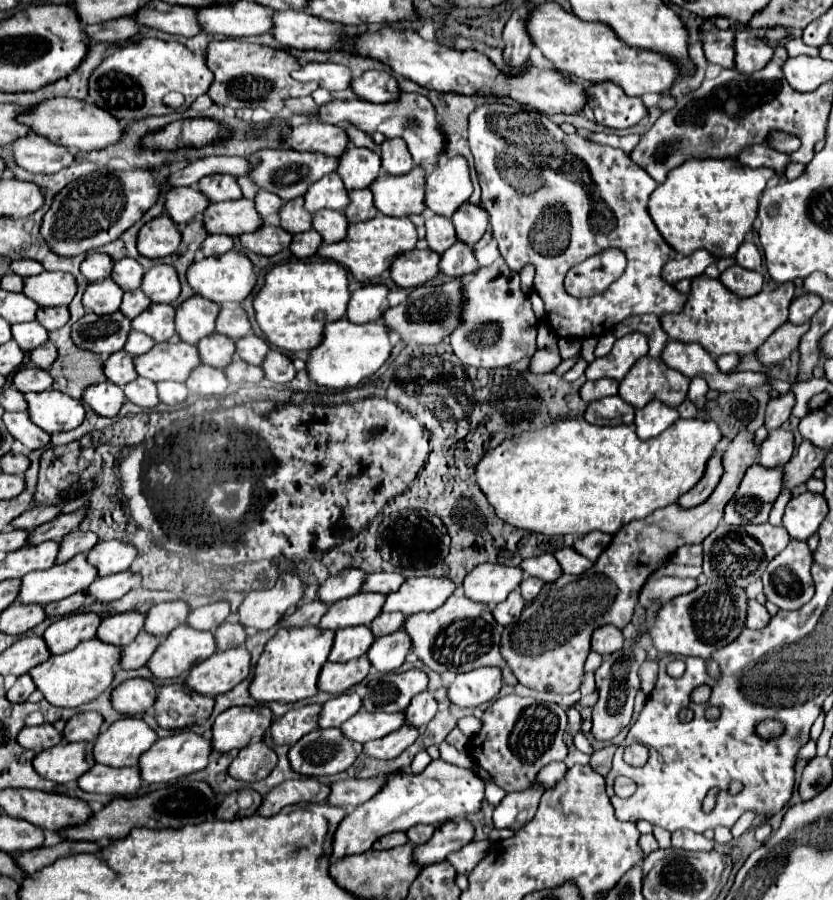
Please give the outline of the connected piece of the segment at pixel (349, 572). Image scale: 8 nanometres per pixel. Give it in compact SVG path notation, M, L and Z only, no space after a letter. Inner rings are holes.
M350 567L350 569L344 569L340 571L338 575L332 575L328 577L322 585L320 585L320 591L318 591L318 597L324 601L324 603L334 603L338 599L346 599L350 595L356 595L362 585L364 585L364 579L366 579L366 573L362 569L356 569L356 567Z

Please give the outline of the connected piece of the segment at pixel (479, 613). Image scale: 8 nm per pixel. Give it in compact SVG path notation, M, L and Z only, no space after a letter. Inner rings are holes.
M452 595L446 605L436 611L422 611L406 617L404 629L412 637L412 651L436 673L466 673L484 665L500 665L500 669L504 669L504 683L516 683L516 677L510 673L500 655L502 627L498 627L492 609L486 603L470 601L464 595Z

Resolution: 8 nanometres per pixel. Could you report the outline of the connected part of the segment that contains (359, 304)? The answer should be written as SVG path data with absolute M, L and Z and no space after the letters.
M366 285L352 293L346 317L354 323L370 323L382 319L388 311L388 287L386 285Z

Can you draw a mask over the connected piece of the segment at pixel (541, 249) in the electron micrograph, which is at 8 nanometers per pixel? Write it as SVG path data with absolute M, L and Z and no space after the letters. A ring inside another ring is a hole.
M500 103L476 109L470 117L468 131L482 187L482 207L490 215L492 235L498 241L500 255L512 271L522 271L526 265L536 267L534 291L542 297L550 329L558 337L598 337L632 315L654 313L662 317L684 309L688 295L662 279L662 269L676 257L676 251L660 237L646 209L656 181L628 153L592 143L580 135L566 135L548 115ZM524 171L540 179L538 191L528 189ZM550 173L556 173L558 179L546 179ZM548 197L562 197L566 209L562 223L568 225L568 241L562 233L552 235L546 227L552 219L548 207L552 203ZM608 247L618 247L626 253L624 274L603 293L590 299L568 295L562 283L566 271Z

